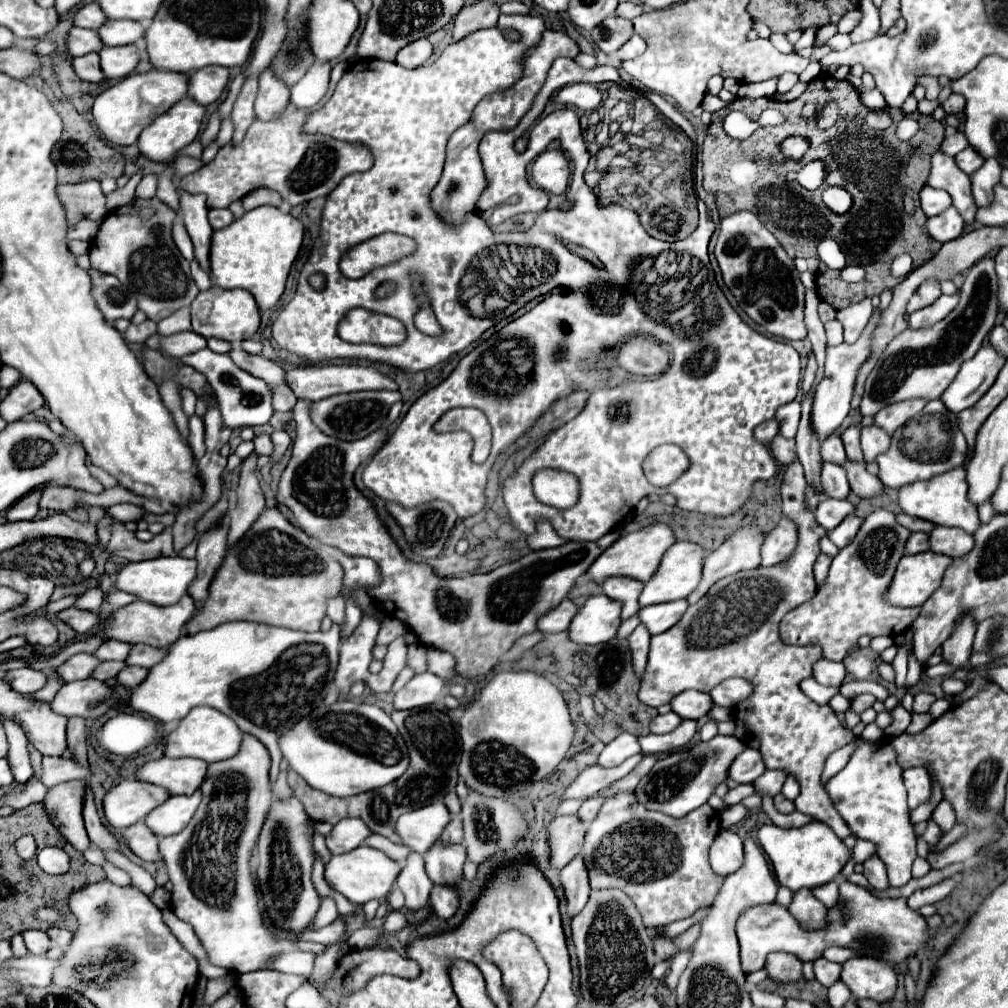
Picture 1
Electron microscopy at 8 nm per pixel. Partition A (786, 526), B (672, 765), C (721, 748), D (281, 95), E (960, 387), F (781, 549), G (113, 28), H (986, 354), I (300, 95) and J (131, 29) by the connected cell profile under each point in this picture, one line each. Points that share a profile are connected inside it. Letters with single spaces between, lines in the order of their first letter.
A F
B C
D
E H
G J
I

